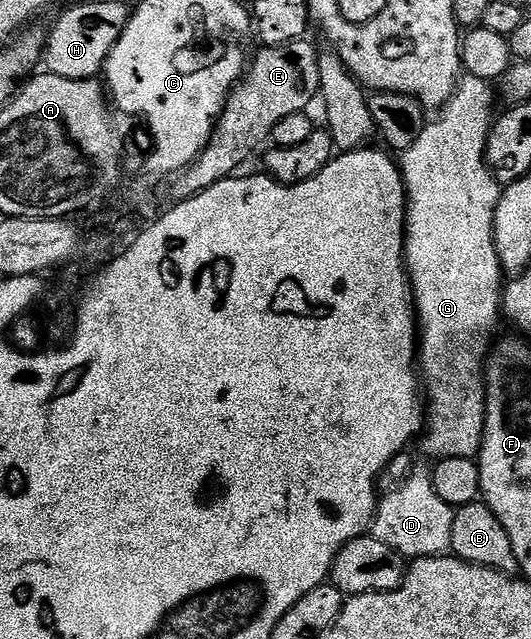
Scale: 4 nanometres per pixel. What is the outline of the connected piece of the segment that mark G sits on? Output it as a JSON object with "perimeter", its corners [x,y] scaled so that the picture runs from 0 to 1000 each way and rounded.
{"perimeter":[[[872,116],[863,125],[863,138],[855,141],[853,152],[819,178],[825,180],[819,186],[815,182],[804,191],[791,214],[783,214],[783,221],[776,221],[776,227],[766,236],[755,238],[753,243],[757,282],[765,291],[765,427],[772,433],[776,474],[783,482],[783,498],[791,513],[791,581],[798,588],[798,618],[806,626],[806,667],[793,687],[797,685],[797,703],[812,712],[812,720],[817,721],[827,718],[893,718],[908,700],[908,679],[915,670],[915,607],[910,588],[904,585],[904,565],[917,560],[919,538],[925,535],[923,523],[928,521],[938,499],[942,505],[945,457],[949,454],[949,426],[938,407],[934,377],[930,376],[930,341],[949,293],[930,275],[923,260],[915,257],[913,244],[915,222],[927,203],[923,172],[930,167],[930,149],[934,155],[932,138],[928,142],[923,136],[928,135],[913,124]]]}

